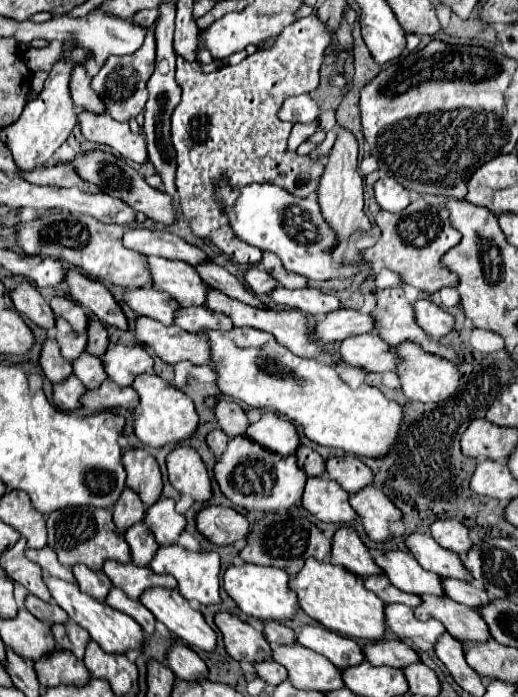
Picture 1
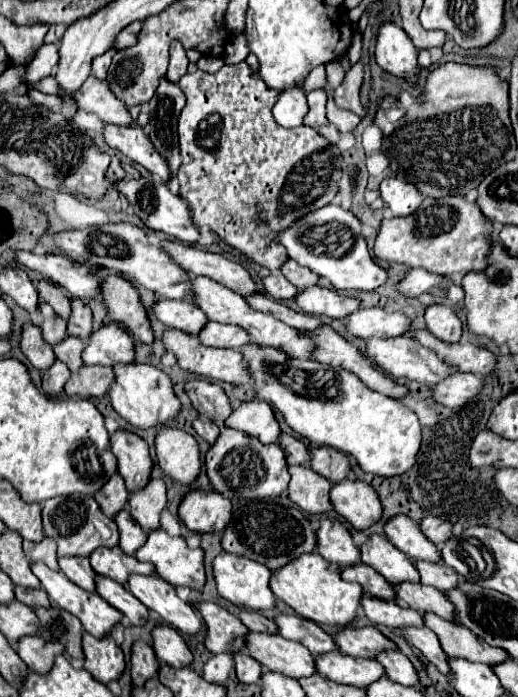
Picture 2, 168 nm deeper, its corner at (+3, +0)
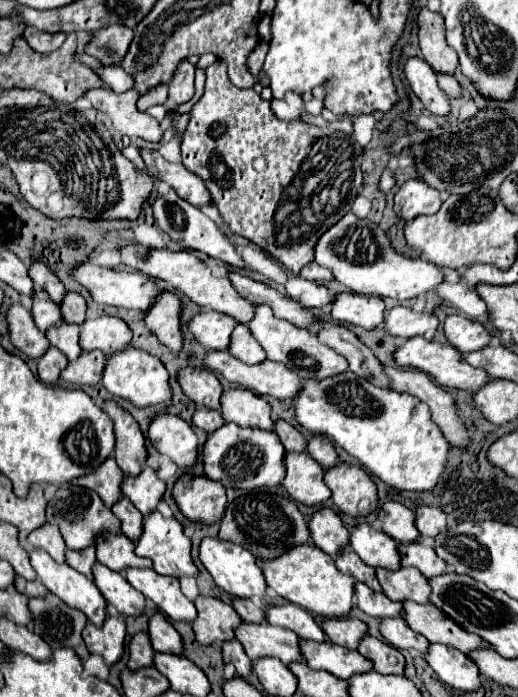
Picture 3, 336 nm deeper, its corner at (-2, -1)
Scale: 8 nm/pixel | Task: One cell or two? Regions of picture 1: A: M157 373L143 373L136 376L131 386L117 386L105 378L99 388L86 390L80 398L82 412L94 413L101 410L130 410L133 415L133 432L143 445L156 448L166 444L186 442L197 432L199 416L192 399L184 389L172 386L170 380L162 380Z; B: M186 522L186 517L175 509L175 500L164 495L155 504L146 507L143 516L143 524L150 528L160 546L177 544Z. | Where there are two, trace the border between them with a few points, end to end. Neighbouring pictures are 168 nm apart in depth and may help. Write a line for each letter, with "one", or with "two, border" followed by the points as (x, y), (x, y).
A: two, border (131, 386), (138, 399), (132, 411)
B: one

